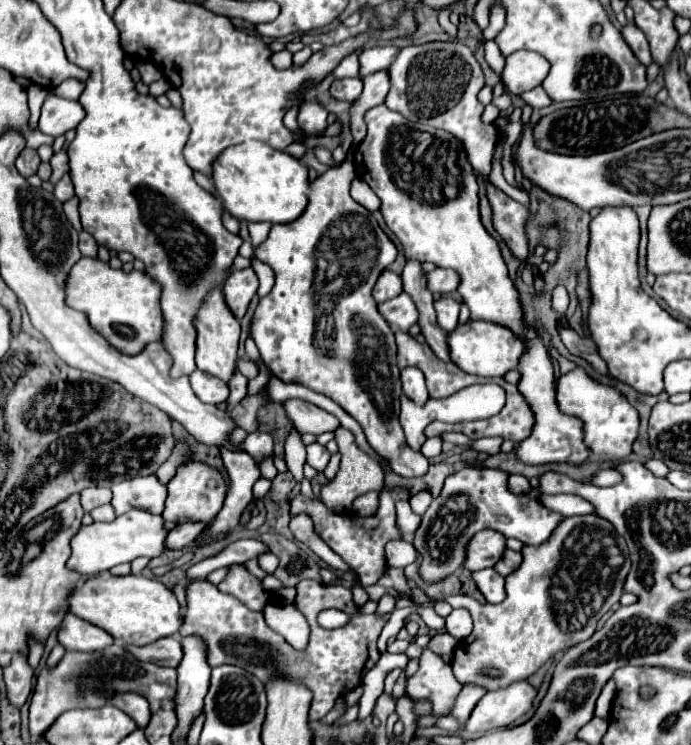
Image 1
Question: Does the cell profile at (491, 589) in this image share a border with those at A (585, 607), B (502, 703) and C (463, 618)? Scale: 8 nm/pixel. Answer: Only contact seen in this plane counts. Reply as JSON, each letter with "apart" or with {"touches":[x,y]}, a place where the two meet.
{"A":{"touches":[504,598]},"B":"apart","C":"apart"}

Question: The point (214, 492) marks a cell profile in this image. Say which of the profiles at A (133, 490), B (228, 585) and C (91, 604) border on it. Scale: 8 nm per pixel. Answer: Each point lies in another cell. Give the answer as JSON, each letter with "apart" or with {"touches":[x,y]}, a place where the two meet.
{"A":{"touches":[165,499]},"B":"apart","C":"apart"}

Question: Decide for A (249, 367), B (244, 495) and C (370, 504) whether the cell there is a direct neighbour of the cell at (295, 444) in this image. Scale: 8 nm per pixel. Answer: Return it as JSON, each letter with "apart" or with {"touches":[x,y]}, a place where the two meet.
{"A":"apart","B":"apart","C":"apart"}

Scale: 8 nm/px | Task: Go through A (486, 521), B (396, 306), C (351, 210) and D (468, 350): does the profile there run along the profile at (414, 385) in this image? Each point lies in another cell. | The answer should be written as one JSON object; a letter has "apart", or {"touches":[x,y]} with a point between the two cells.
{"A":"apart","B":"apart","C":{"touches":[401,382]},"D":"apart"}

